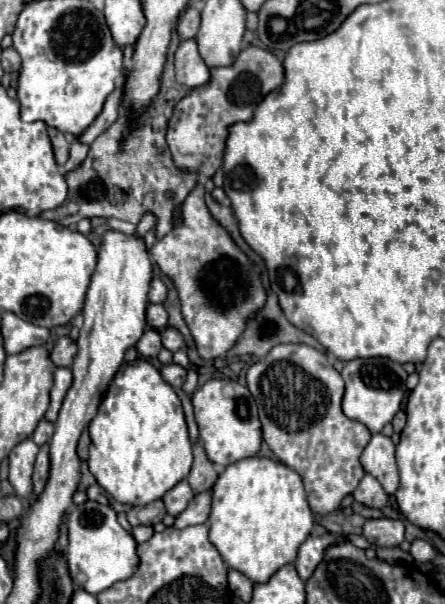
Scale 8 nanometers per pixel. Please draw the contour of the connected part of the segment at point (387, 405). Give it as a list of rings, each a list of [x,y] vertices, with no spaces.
[[[374,357],[374,359],[352,359],[344,363],[342,377],[346,381],[346,393],[342,401],[344,415],[348,419],[364,423],[372,433],[380,433],[386,423],[394,419],[394,415],[400,411],[404,391],[406,389],[406,379],[408,373],[404,367],[396,361]]]

